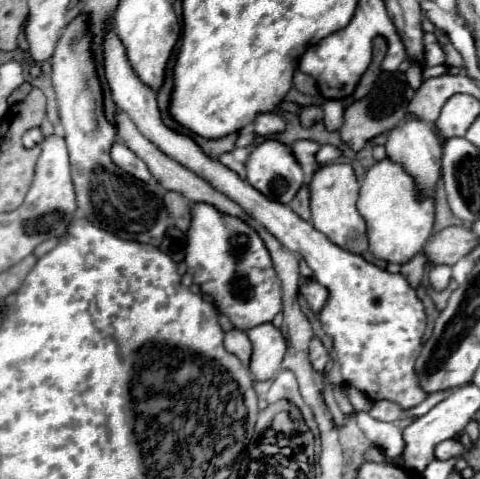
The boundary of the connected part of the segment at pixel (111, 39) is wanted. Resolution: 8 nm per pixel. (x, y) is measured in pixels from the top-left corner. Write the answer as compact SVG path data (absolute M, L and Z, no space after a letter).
M112 27L110 35L106 37L104 51L104 69L108 85L112 89L112 97L118 109L126 111L128 117L136 123L140 133L170 159L194 171L216 191L238 203L248 217L254 217L254 221L266 231L270 231L286 249L300 253L310 265L314 279L330 289L330 301L320 311L320 323L324 327L324 333L330 335L334 341L334 351L342 369L344 383L354 385L372 401L386 399L398 403L402 409L412 409L422 403L428 393L420 389L420 379L414 365L418 353L422 351L426 311L416 291L408 285L406 277L400 273L388 273L386 269L366 261L364 257L334 245L330 239L318 233L310 221L300 219L288 205L266 197L248 181L240 179L238 173L222 165L216 157L208 157L190 135L178 133L164 125L156 103L156 93L148 85L144 85L132 71L126 59L126 51Z

